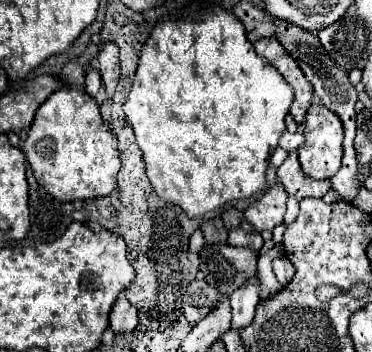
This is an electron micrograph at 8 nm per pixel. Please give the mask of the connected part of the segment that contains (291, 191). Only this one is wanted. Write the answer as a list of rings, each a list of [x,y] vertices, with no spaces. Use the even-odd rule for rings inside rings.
[[[292,151],[288,153],[286,161],[278,167],[278,179],[288,191],[288,195],[294,195],[296,199],[304,197],[322,197],[330,187],[330,179],[312,179],[304,175],[300,163],[298,163],[298,153]]]

